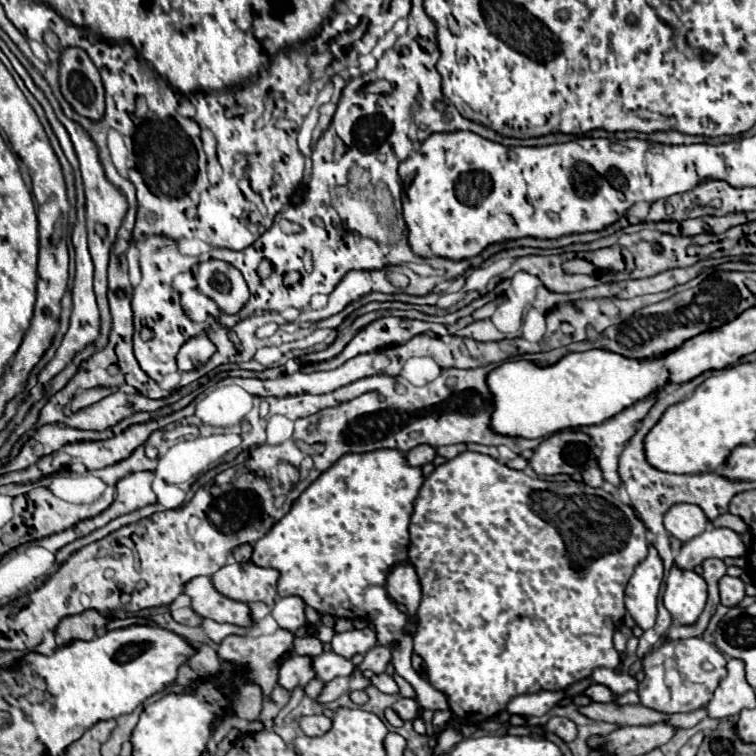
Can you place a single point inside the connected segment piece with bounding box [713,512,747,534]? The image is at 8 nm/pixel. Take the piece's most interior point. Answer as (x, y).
(731, 521)

